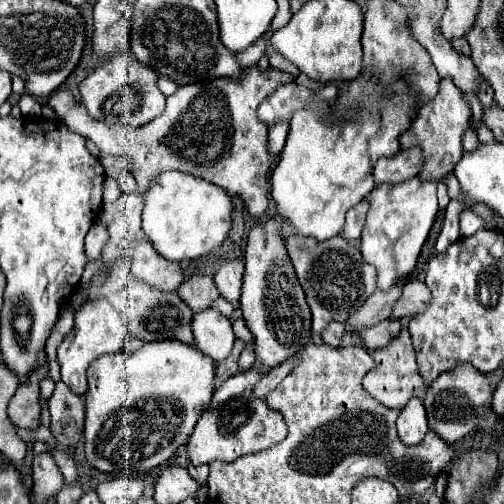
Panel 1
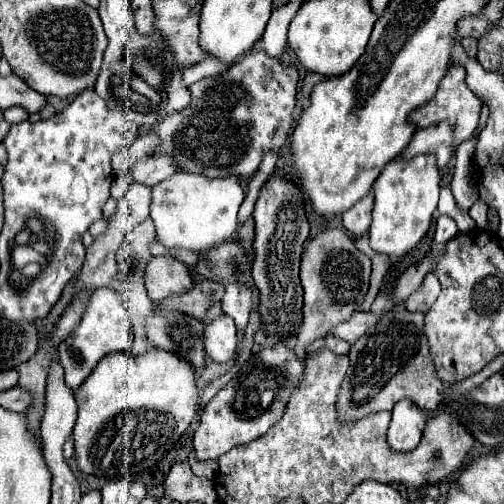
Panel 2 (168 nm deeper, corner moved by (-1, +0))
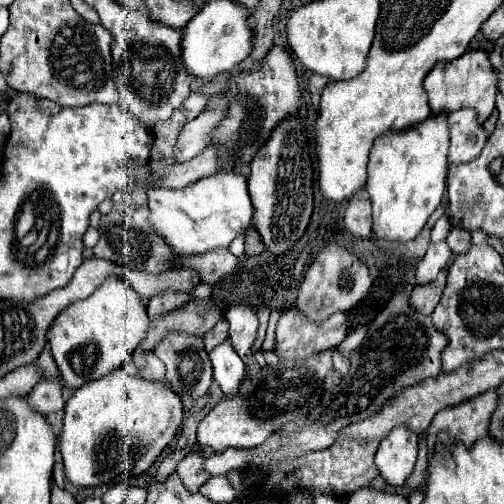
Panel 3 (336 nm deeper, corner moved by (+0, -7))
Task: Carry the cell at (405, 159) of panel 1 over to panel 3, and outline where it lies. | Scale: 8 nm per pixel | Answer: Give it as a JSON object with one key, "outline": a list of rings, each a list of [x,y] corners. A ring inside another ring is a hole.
{"outline":[[[470,108],[450,112],[448,130],[450,130],[450,150],[448,150],[450,166],[474,160],[482,152],[488,138],[488,134],[476,122],[476,112]]]}

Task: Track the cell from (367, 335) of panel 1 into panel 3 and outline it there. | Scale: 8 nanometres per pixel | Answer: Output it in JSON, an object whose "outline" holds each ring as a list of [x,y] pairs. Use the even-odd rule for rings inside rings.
{"outline":[[[296,308],[282,312],[276,328],[276,352],[284,358],[310,356],[328,348],[338,348],[348,336],[348,318],[336,312],[326,322],[310,322]]]}

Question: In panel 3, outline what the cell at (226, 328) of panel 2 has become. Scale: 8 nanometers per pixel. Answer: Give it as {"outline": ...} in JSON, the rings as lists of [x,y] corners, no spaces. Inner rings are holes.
{"outline":[[[228,340],[218,344],[208,356],[214,366],[214,380],[218,382],[220,390],[228,396],[234,396],[244,378],[244,368],[246,368],[244,362],[234,352],[234,348]]]}

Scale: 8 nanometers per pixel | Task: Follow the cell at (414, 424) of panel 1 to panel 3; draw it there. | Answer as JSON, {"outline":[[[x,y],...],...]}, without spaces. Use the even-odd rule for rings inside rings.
{"outline":[[[394,428],[386,440],[380,442],[376,452],[376,466],[380,476],[390,486],[402,486],[410,476],[418,456],[418,436],[408,428]]]}

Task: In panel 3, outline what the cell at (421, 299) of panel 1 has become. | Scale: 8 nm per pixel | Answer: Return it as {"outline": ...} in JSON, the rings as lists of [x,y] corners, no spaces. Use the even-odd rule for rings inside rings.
{"outline":[[[442,270],[438,274],[438,278],[426,286],[416,286],[410,294],[410,304],[416,312],[422,312],[426,316],[430,316],[442,296],[442,290],[444,290],[444,284],[446,284],[446,270]]]}

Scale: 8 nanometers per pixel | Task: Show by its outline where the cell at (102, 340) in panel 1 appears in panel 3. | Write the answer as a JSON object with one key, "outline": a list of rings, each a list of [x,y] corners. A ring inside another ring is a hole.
{"outline":[[[108,278],[94,294],[70,304],[48,330],[50,350],[66,388],[80,388],[132,360],[136,346],[148,328],[146,306],[122,278]]]}

